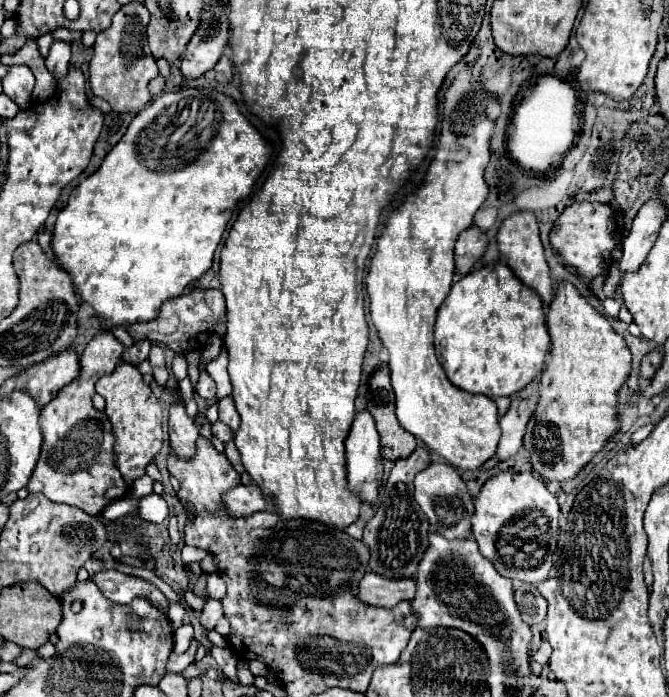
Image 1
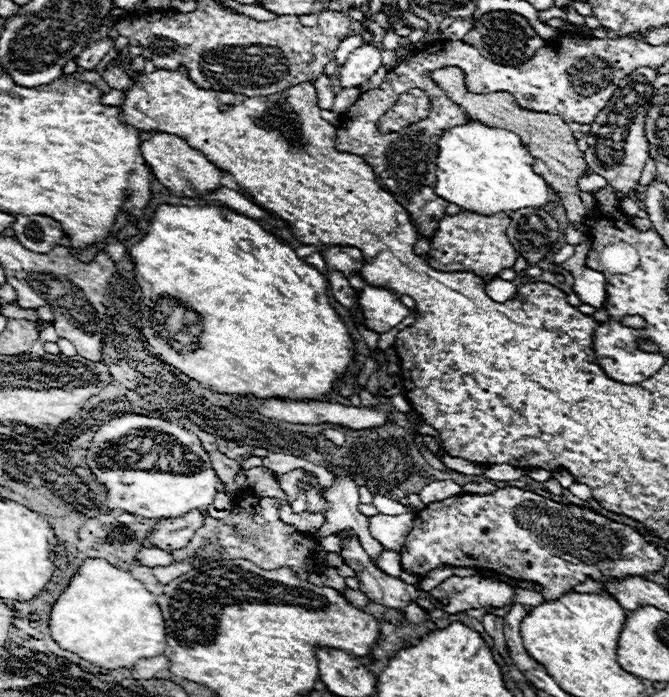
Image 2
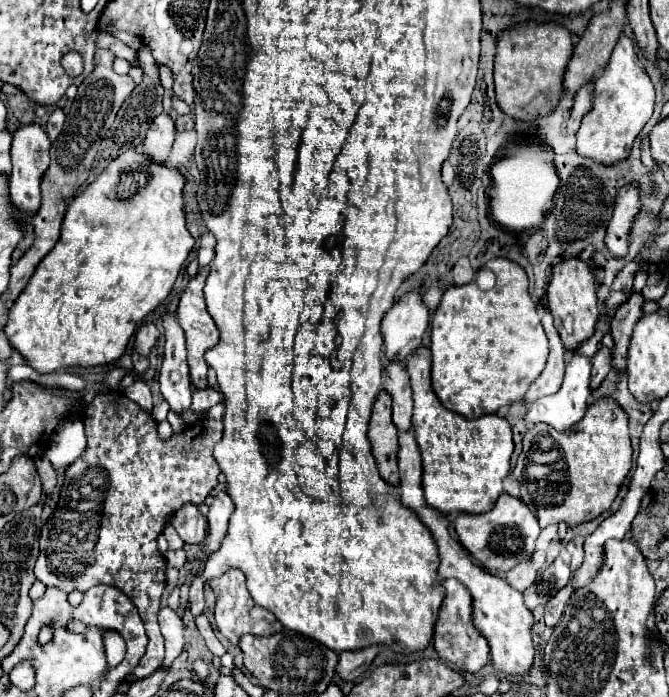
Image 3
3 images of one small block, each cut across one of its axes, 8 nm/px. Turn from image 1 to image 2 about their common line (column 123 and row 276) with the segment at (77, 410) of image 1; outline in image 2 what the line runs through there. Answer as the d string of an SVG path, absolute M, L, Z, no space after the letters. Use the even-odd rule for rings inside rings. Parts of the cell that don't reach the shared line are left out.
M472 212L446 216L440 220L438 230L430 240L432 250L428 252L428 264L440 272L472 272L480 276L484 282L490 282L504 268L512 268L516 262L516 252L512 244L508 244L506 236L508 224L510 218L504 212L496 216L480 216ZM330 246L322 252L324 260L326 260L326 266L330 270L338 270L342 272L346 278L358 274L364 266L364 260L362 260L362 252L352 248L352 246Z

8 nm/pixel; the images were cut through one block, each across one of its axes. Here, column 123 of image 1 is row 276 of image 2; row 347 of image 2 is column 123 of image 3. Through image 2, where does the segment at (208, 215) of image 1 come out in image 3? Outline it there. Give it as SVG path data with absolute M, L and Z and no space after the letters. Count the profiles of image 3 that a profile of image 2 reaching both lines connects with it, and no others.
M128 146L128 148L122 150L120 156L110 160L106 170L92 184L88 184L88 188L82 194L78 194L70 202L70 206L66 210L66 216L64 216L64 222L62 222L60 240L50 250L50 254L44 256L44 260L38 264L38 268L32 274L26 290L18 296L16 304L10 308L10 320L8 320L6 330L4 330L10 344L26 358L26 362L34 370L38 370L40 374L48 374L48 372L54 372L54 370L60 370L60 368L66 368L66 366L98 366L98 364L114 362L124 354L124 350L128 346L128 340L136 332L136 326L140 326L144 322L144 318L150 312L154 312L168 298L170 288L174 286L184 260L188 258L190 250L194 248L194 238L186 228L184 186L186 186L186 176L178 168L158 164L158 162L150 160L146 154L142 154L140 150L136 150L136 146Z

